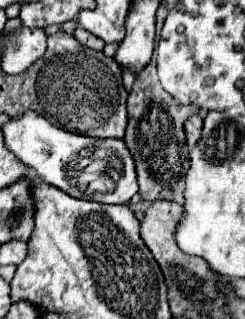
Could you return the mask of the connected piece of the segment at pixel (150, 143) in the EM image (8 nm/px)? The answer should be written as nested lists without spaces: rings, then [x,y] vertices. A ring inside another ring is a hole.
[[[155,60],[135,76],[135,84],[127,100],[129,126],[123,138],[129,148],[139,180],[139,194],[145,202],[157,202],[157,198],[169,198],[179,206],[185,204],[185,174],[189,170],[189,146],[185,138],[185,120],[199,110],[195,106],[181,106],[171,94],[167,94],[157,78]]]

